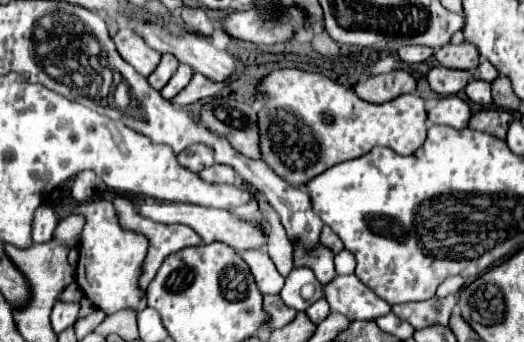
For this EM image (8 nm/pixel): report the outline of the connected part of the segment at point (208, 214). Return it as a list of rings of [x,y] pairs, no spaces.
[[[150,200],[140,204],[136,210],[144,218],[150,218],[158,224],[190,226],[202,238],[204,244],[224,242],[232,246],[236,252],[250,250],[250,248],[264,248],[266,244],[266,230],[260,230],[260,226],[252,226],[252,222],[242,222],[242,218],[232,218],[232,214],[226,210],[214,210],[214,208],[204,208],[204,206],[194,206],[194,204],[164,204],[164,202],[150,202]]]

